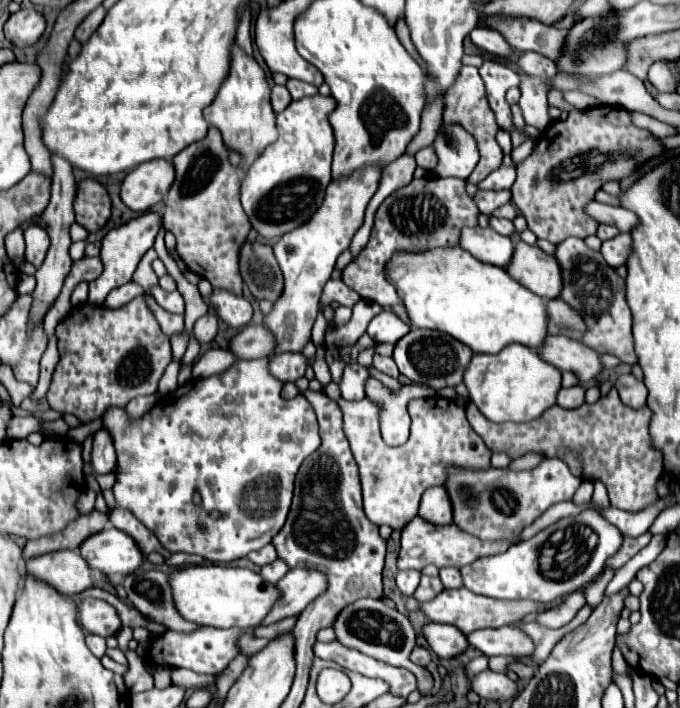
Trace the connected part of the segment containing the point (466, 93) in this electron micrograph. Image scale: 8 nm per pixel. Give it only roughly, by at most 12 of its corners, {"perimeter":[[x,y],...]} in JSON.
{"perimeter":[[462,67],[444,95],[446,123],[474,135],[478,185],[502,163],[496,121],[476,67]]}

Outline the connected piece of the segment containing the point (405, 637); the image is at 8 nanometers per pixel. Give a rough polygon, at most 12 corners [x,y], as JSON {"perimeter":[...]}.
{"perimeter":[[380,599],[346,605],[336,639],[378,661],[418,671],[408,617]]}

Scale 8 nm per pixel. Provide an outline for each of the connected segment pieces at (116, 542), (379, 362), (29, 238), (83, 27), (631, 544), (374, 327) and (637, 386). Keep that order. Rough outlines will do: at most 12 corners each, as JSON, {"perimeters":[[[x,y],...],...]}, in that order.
{"perimeters":[[[108,527],[80,545],[92,569],[130,575],[144,563],[136,541]],[[374,353],[374,367],[394,377],[400,375],[392,357]],[[26,227],[26,261],[38,269],[50,247],[40,227]],[[100,5],[80,23],[76,39],[84,41],[100,27],[106,9]],[[644,533],[638,539],[624,537],[624,547],[616,559],[622,567],[628,563],[642,547],[646,547],[652,539],[652,533]],[[382,311],[366,333],[378,343],[396,343],[408,331],[398,315]],[[634,375],[616,381],[620,399],[630,409],[646,407],[646,385]]]}

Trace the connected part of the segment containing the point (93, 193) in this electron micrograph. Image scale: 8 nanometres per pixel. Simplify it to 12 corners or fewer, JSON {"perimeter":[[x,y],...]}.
{"perimeter":[[86,179],[76,193],[76,221],[90,233],[110,217],[110,197]]}

